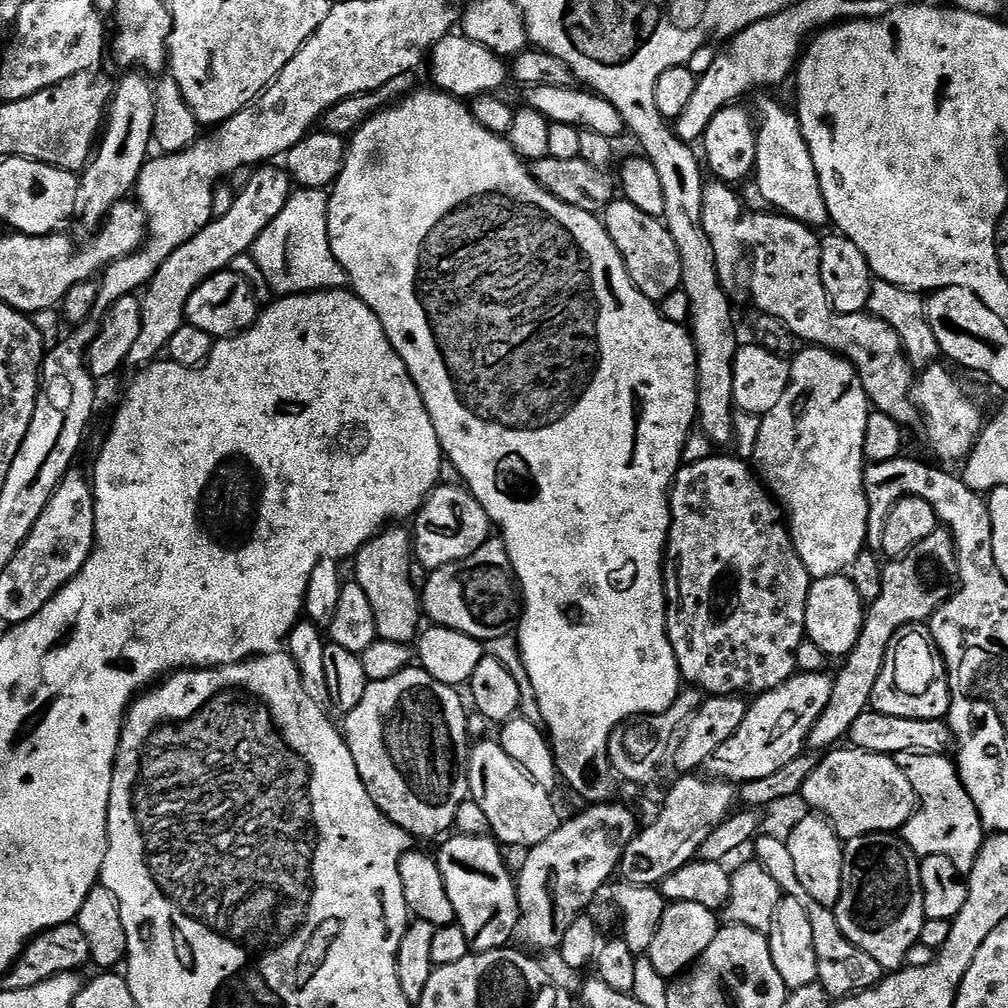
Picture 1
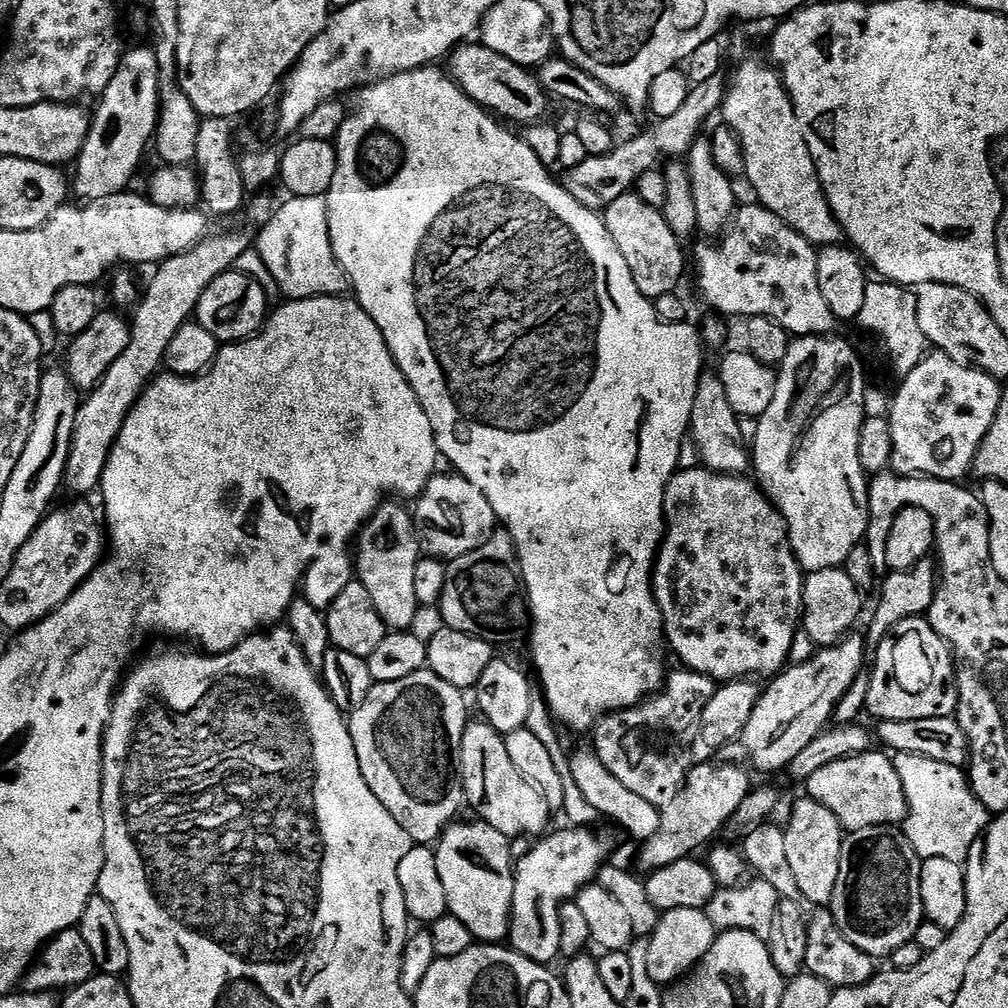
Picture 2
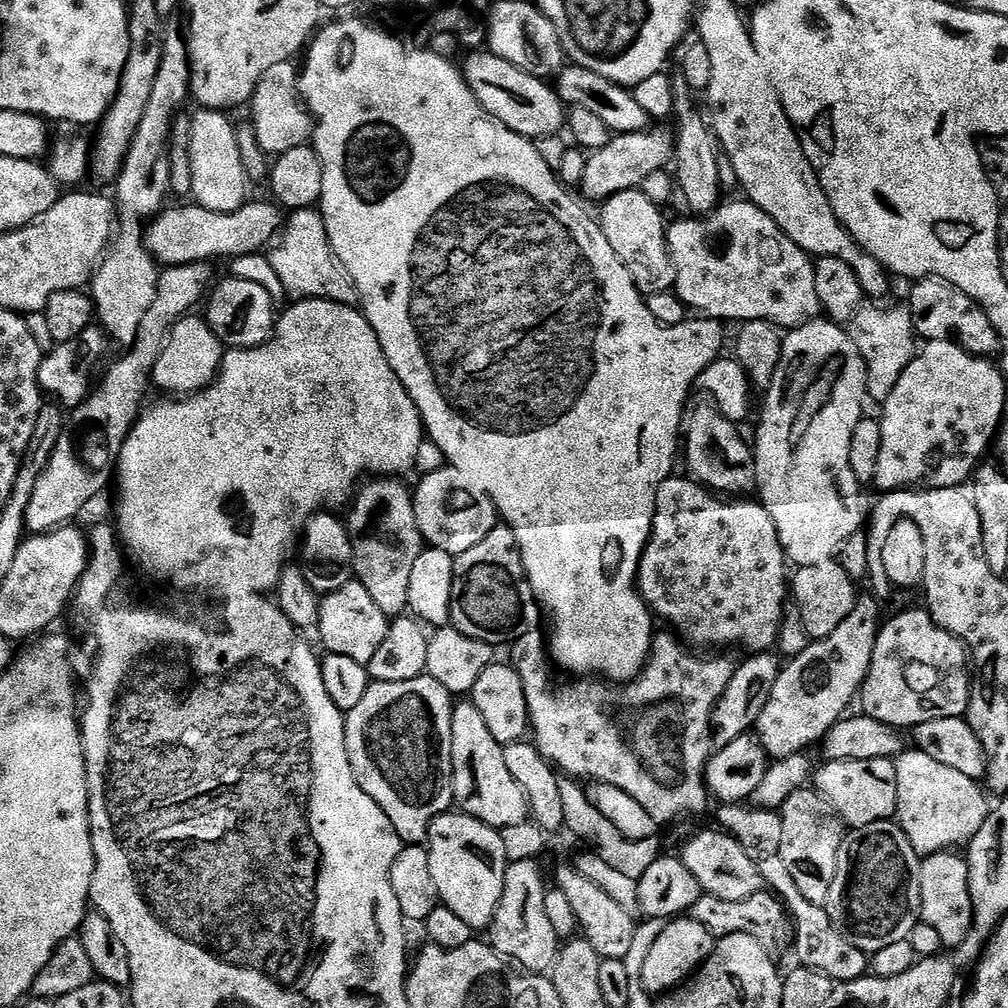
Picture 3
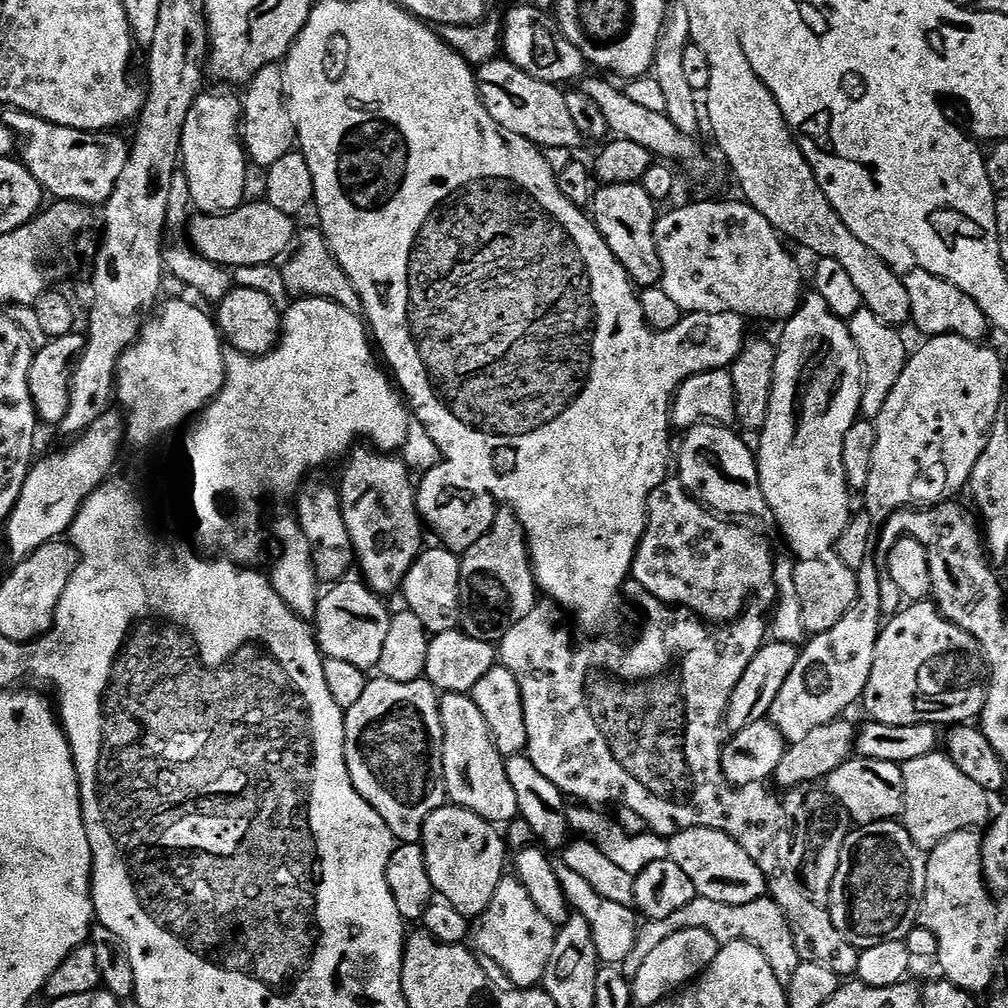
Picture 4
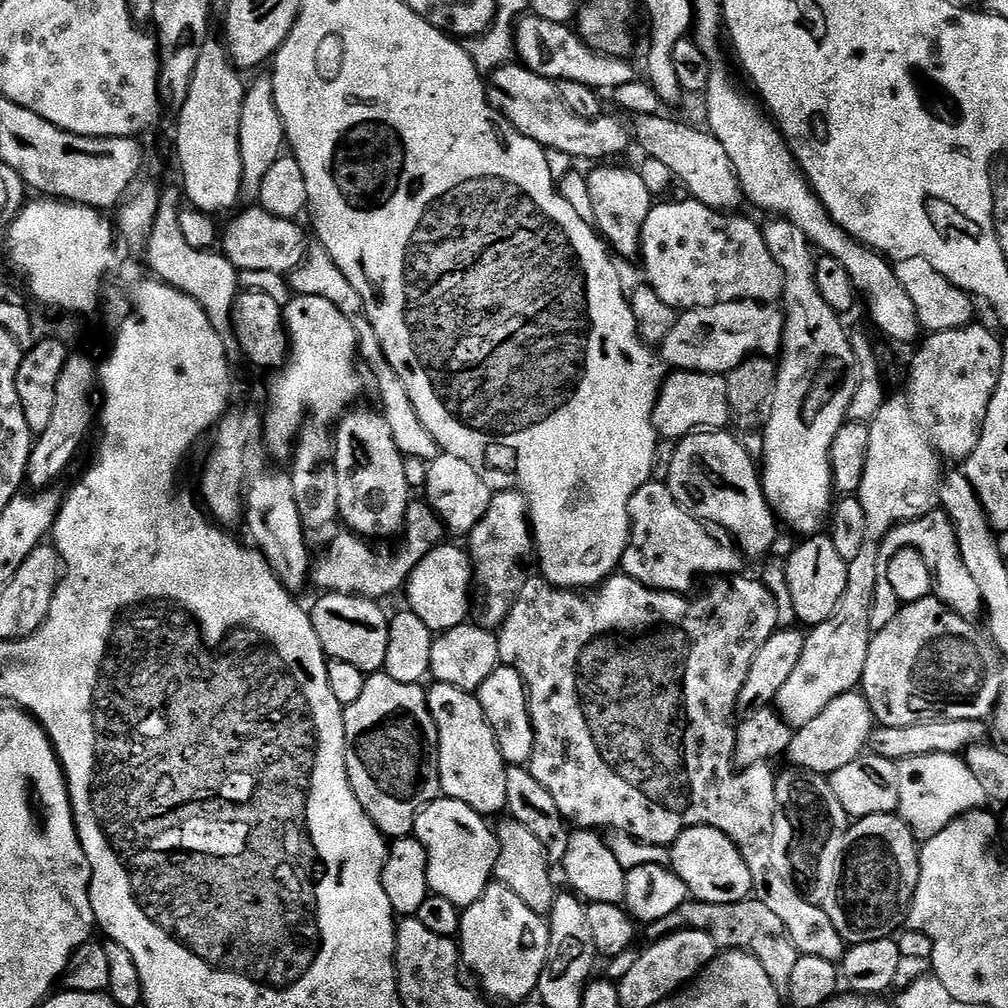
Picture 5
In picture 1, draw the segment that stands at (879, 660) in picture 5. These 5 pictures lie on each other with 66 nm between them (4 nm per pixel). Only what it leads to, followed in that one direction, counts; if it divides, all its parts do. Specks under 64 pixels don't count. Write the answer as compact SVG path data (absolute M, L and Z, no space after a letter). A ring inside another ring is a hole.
M908 630L895 641L889 651L882 674L878 674L878 682L874 682L874 694L871 707L882 714L894 714L898 718L922 718L923 720L943 720L947 717L950 698L948 672L944 668L944 657L940 655L931 635L924 630Z

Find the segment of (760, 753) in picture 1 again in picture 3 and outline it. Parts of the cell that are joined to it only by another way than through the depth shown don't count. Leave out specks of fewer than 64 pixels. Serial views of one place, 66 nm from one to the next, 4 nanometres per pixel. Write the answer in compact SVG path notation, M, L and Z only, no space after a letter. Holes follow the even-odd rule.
M861 595L857 599L856 609L848 615L846 622L842 622L842 626L838 626L838 630L834 630L834 634L821 640L812 640L802 654L791 657L781 667L778 682L774 682L774 690L770 690L770 702L766 702L766 710L762 710L754 729L769 757L781 760L808 750L811 744L819 745L826 733L849 711L847 708L854 704L870 670L876 633L881 627L879 602L872 596Z

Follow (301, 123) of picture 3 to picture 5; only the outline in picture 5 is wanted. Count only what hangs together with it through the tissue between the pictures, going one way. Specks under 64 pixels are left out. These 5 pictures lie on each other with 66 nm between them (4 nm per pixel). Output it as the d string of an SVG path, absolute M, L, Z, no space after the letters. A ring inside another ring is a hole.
M264 74L247 87L242 104L239 148L243 166L240 192L243 203L254 204L259 201L262 178L281 156L285 144L284 123L278 114L275 102L273 102L273 82L269 75Z

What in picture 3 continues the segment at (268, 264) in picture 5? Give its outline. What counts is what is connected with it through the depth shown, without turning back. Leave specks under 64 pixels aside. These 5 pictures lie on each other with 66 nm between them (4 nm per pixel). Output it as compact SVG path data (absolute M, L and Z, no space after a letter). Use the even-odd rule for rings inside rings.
M245 202L230 213L215 213L201 204L188 203L185 208L165 207L147 225L146 247L161 265L203 264L224 260L227 256L252 256L264 247L267 249L277 239L282 228L281 209L272 202Z

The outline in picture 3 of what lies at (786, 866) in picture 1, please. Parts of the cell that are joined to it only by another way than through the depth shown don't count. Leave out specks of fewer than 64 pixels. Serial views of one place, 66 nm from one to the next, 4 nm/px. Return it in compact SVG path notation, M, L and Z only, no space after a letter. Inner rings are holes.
M769 810L764 816L744 816L740 820L740 828L736 828L736 840L745 848L746 854L761 871L765 885L776 896L784 892L780 897L785 909L796 919L796 956L801 965L813 968L822 974L826 974L833 982L845 984L851 980L861 980L869 975L870 956L858 946L848 941L847 936L840 931L830 918L827 907L806 902L798 890L798 886L792 888L794 878L790 878L790 870L786 870L786 862L782 862L780 847L782 846L782 822L784 819L779 811Z

